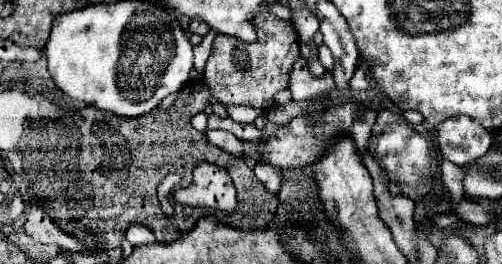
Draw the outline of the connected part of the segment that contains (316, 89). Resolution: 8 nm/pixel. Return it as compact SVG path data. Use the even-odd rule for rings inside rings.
M300 58L298 64L294 64L294 72L290 74L290 92L294 100L312 100L320 98L324 94L330 94L336 90L334 78L330 72L316 78L308 72L306 60Z

